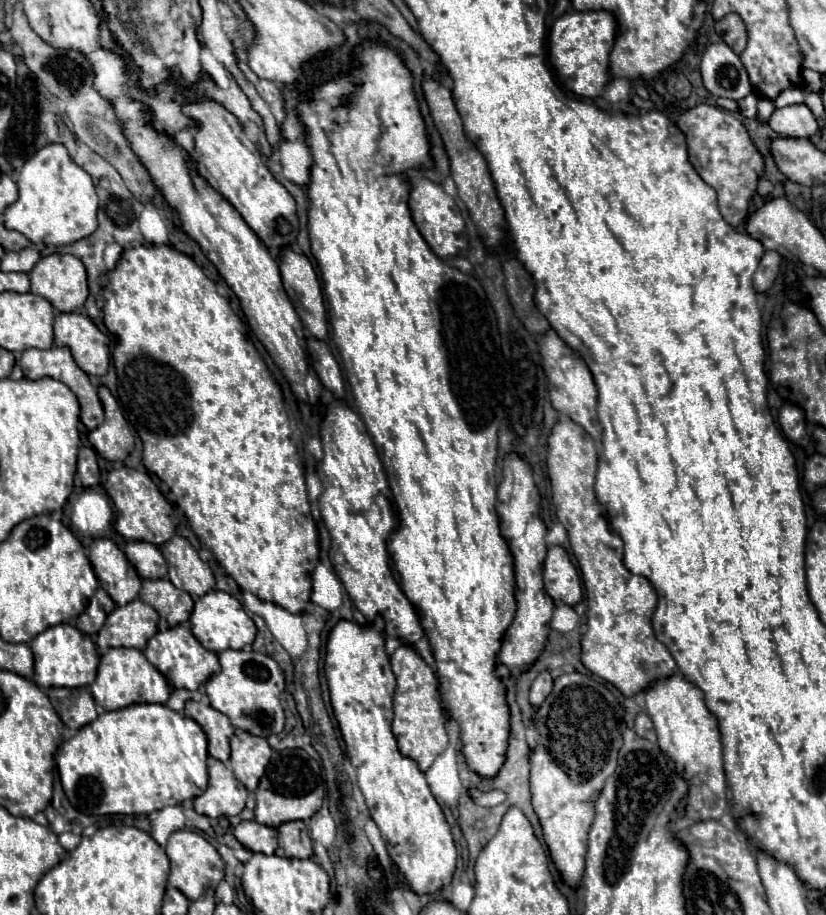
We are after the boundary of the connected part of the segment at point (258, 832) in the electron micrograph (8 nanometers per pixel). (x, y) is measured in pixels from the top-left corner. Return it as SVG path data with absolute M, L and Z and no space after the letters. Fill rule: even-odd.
M240 822L234 828L234 836L238 842L242 842L244 848L252 852L262 852L262 854L274 854L278 848L278 832L276 828L258 824L258 822Z

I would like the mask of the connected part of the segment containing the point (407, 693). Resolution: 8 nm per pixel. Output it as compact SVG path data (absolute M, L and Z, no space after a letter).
M402 644L400 648L396 648L396 652L390 656L390 662L392 672L396 676L392 732L398 740L400 752L416 760L420 770L426 772L432 766L432 762L448 748L446 718L438 694L438 680L432 668L418 656L418 652L410 644Z

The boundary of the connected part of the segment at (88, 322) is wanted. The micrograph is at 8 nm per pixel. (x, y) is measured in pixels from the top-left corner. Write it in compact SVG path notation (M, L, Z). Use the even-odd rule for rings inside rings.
M60 312L54 320L56 346L68 346L76 364L90 376L104 376L110 366L110 338L98 330L90 316Z

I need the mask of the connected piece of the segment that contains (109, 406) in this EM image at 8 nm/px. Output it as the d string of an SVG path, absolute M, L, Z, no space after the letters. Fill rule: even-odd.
M106 386L98 388L98 396L104 404L106 418L100 428L96 428L88 434L88 440L102 458L112 460L112 462L124 460L134 448L134 436L130 432L130 426L128 426L126 418L122 416L122 410L120 410L116 398L112 396L112 392Z

